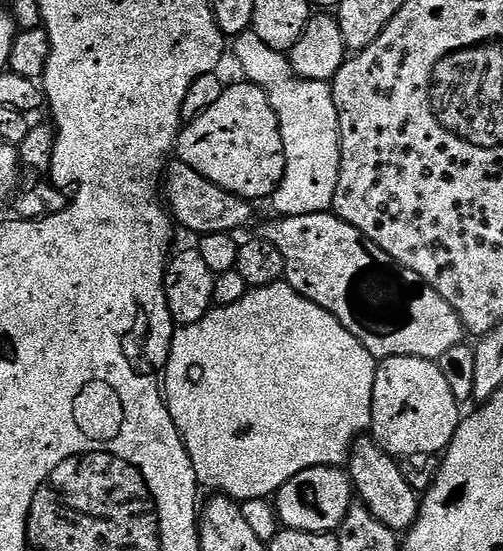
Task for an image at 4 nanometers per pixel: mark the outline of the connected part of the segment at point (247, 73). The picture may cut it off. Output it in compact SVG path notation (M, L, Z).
M253 30L234 36L235 59L243 70L242 78L248 83L257 85L269 97L269 105L277 113L281 129L281 141L285 145L285 173L281 185L271 194L269 206L276 216L308 215L309 213L330 212L335 206L337 177L339 176L339 118L337 105L333 101L330 82L322 83L312 79L300 79L291 67L290 58L277 49L269 49L261 37Z

